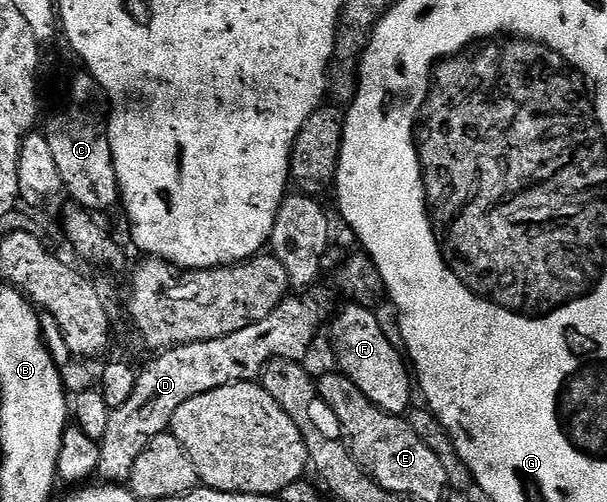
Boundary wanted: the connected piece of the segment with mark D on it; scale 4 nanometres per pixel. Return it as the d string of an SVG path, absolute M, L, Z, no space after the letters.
M288 296L265 320L251 322L249 328L241 328L241 332L208 342L174 346L152 357L155 359L138 371L133 396L111 410L105 436L98 442L101 448L98 477L107 484L130 483L137 456L149 448L155 437L170 431L173 412L177 412L185 400L213 392L213 388L254 382L275 358L302 363L326 318L327 306L321 299Z

